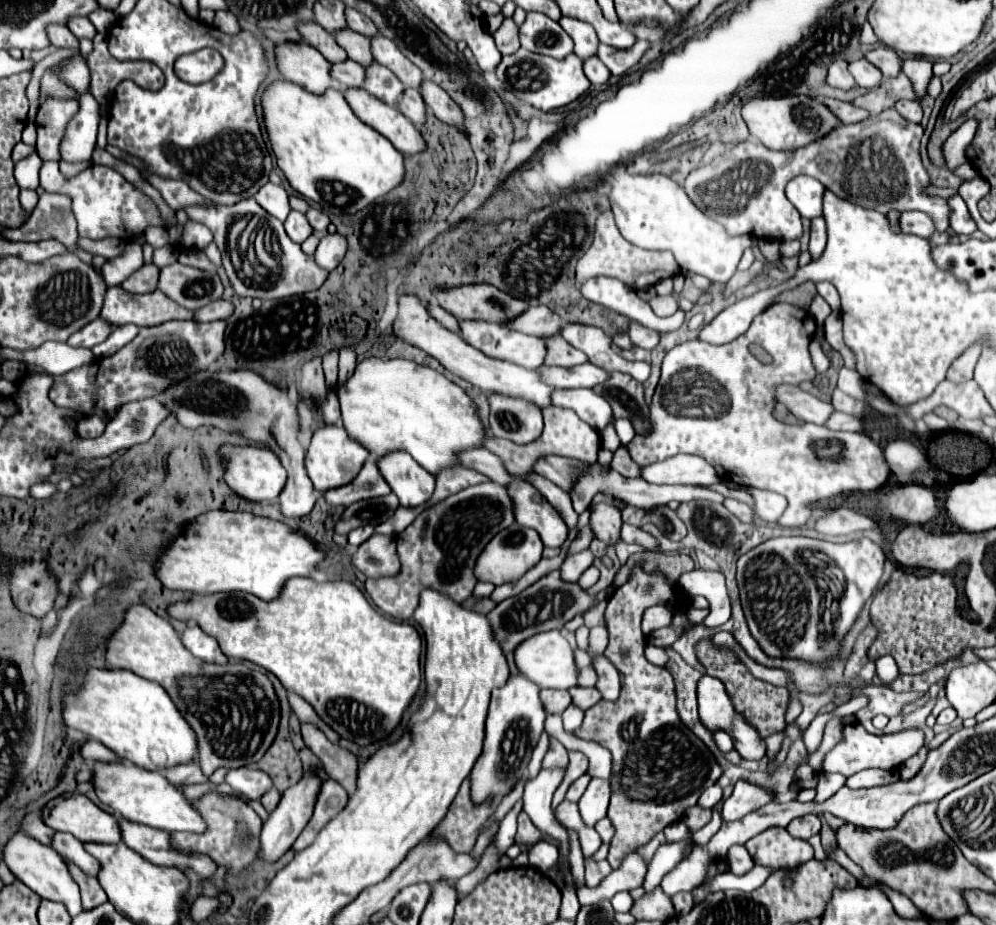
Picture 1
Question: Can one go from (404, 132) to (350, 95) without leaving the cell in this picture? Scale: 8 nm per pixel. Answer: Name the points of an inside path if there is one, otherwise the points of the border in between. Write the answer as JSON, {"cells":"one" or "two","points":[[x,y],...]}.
{"cells":"one","points":[[403,126],[372,115]]}

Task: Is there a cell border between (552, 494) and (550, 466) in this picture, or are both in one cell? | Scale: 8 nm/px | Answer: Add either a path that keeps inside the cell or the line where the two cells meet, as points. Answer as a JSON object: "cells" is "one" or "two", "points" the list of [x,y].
{"cells":"two","points":[[533,471],[553,482],[554,486],[560,487],[566,494],[571,496]]}

